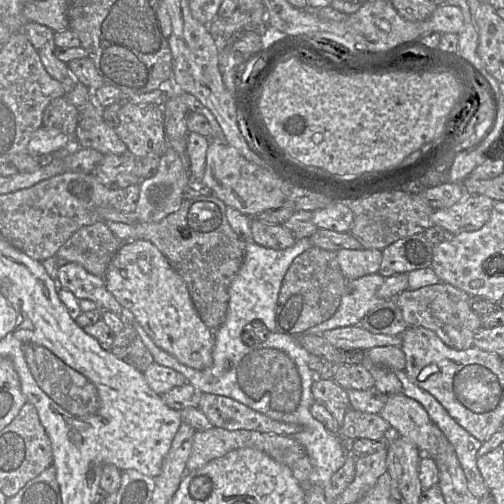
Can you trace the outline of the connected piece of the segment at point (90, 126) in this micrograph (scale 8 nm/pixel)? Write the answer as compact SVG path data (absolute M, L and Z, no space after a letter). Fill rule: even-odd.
M80 118L76 127L76 144L82 148L95 149L103 155L128 152L115 129L103 118Z

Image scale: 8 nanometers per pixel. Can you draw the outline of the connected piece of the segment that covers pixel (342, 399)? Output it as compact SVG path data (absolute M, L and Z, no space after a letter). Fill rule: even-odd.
M316 378L312 385L314 401L322 404L337 422L337 432L341 436L341 426L344 416L350 409L350 403L346 391L333 379Z

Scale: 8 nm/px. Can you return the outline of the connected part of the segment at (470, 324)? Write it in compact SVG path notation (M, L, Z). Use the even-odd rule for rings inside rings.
M437 283L416 290L404 290L396 303L409 326L422 326L434 331L449 347L465 350L473 346L474 336L481 329L481 316L470 306L470 295L448 283Z

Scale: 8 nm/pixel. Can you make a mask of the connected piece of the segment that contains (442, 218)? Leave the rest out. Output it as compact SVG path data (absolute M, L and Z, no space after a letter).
M466 195L466 197L449 208L436 209L431 215L432 226L441 226L452 235L471 232L484 226L491 215L494 200L484 195Z

